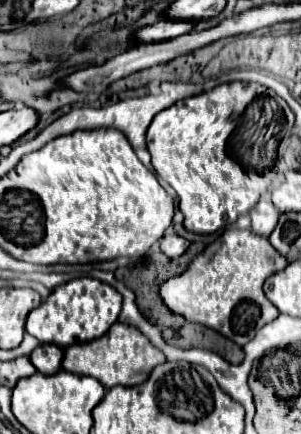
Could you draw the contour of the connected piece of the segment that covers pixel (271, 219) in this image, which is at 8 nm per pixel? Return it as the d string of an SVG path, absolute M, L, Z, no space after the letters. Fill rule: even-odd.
M264 193L260 197L260 201L254 205L254 209L250 211L250 219L252 219L252 231L262 235L262 237L268 237L270 231L274 231L276 223L278 223L278 217L280 217L280 211L272 205L270 201L270 195Z

